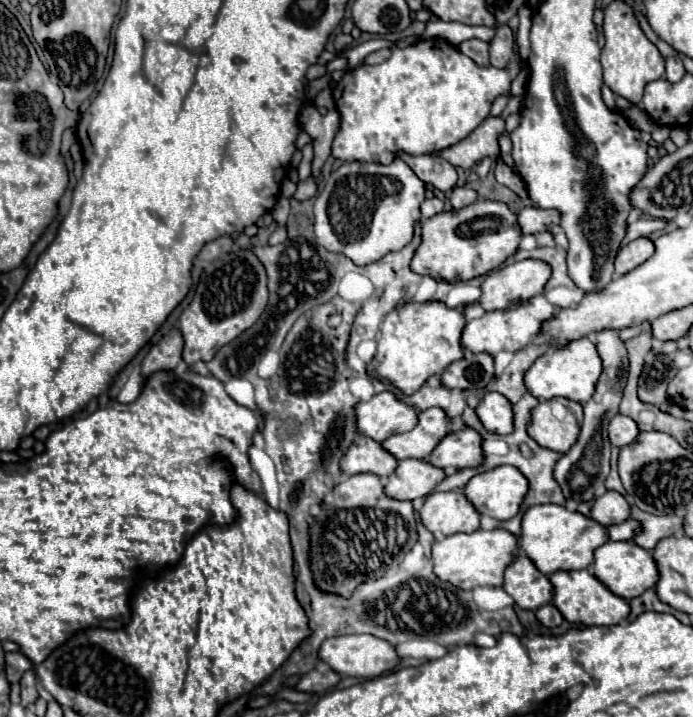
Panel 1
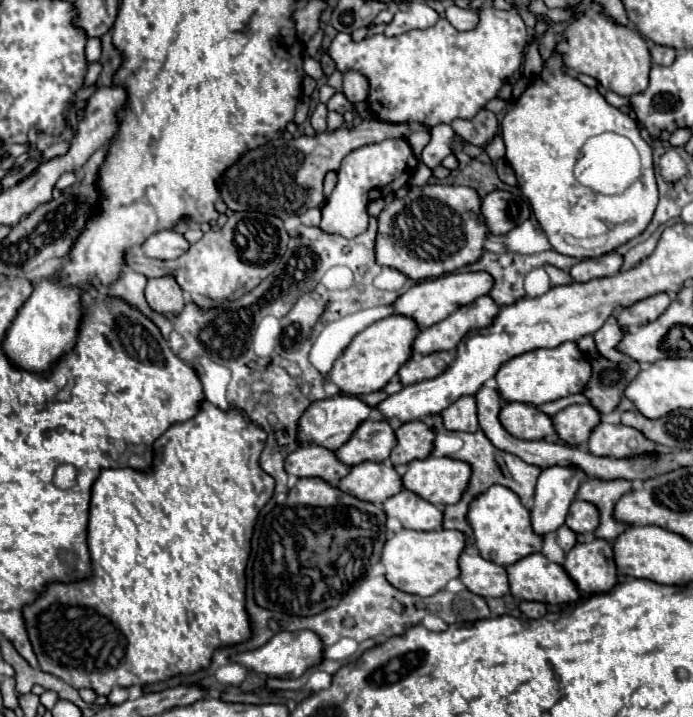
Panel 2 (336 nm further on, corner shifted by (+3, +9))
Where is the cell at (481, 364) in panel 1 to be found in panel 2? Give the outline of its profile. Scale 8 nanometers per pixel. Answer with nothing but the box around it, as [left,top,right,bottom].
[398,351,454,385]

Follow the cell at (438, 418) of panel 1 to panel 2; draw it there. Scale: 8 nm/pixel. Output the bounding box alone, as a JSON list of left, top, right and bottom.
[334,411,396,467]

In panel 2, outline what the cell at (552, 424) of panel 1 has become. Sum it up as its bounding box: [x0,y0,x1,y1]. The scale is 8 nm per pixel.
[498,403,554,439]

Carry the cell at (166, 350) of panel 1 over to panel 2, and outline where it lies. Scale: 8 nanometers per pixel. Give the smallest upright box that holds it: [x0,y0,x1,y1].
[146,277,184,315]

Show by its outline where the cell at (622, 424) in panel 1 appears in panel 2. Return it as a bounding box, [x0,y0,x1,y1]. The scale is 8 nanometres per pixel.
[552,405,600,445]

